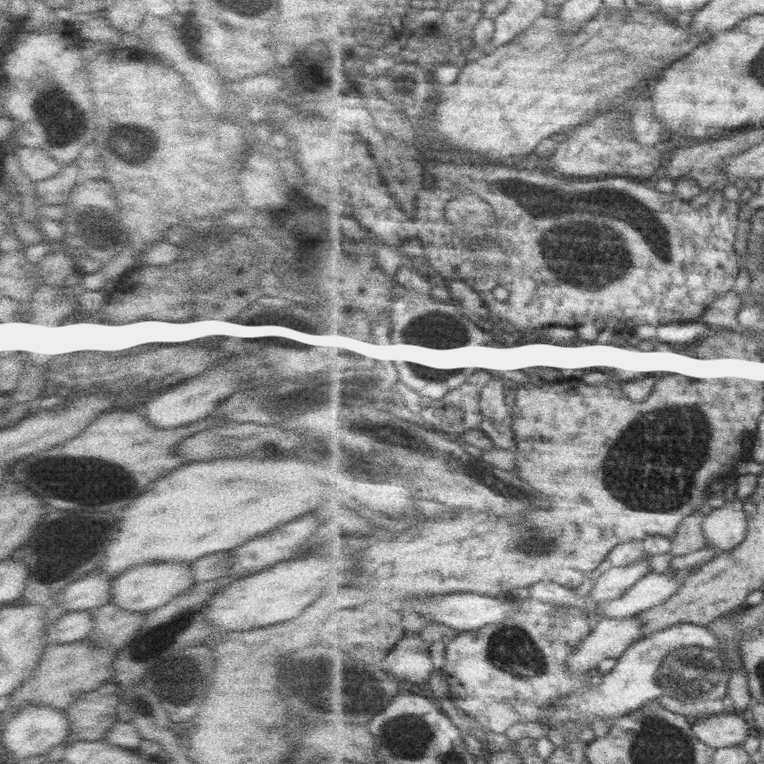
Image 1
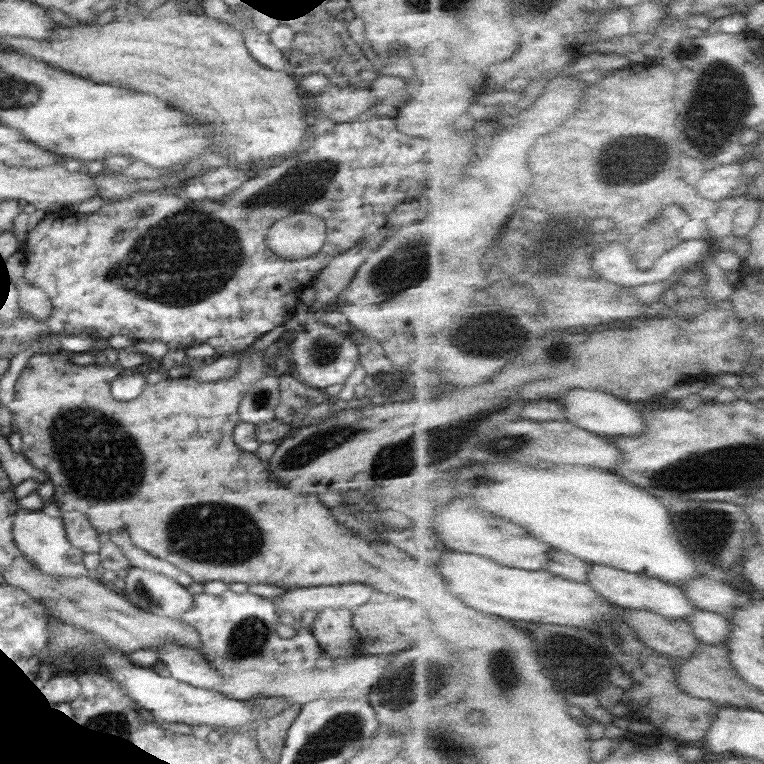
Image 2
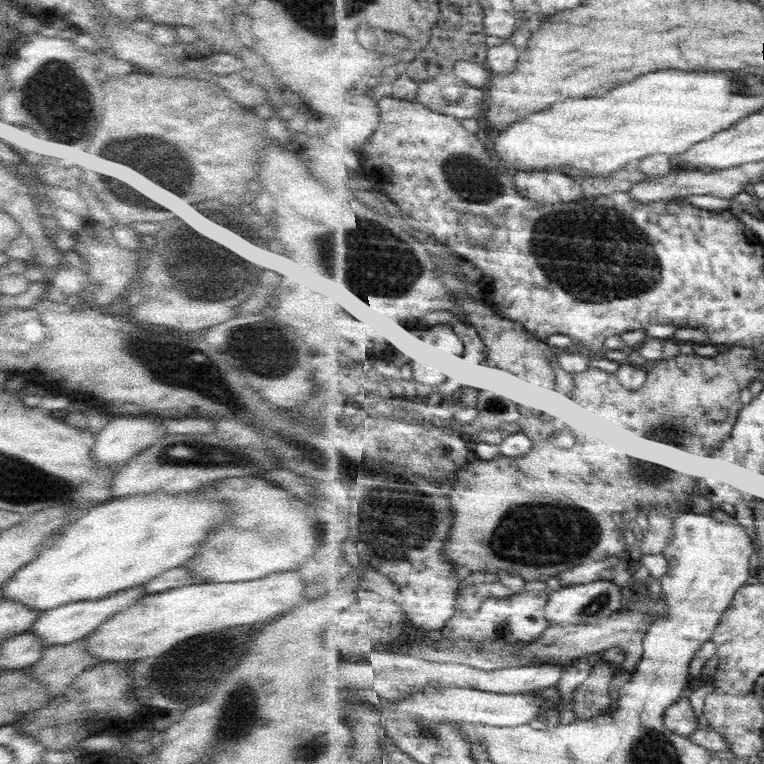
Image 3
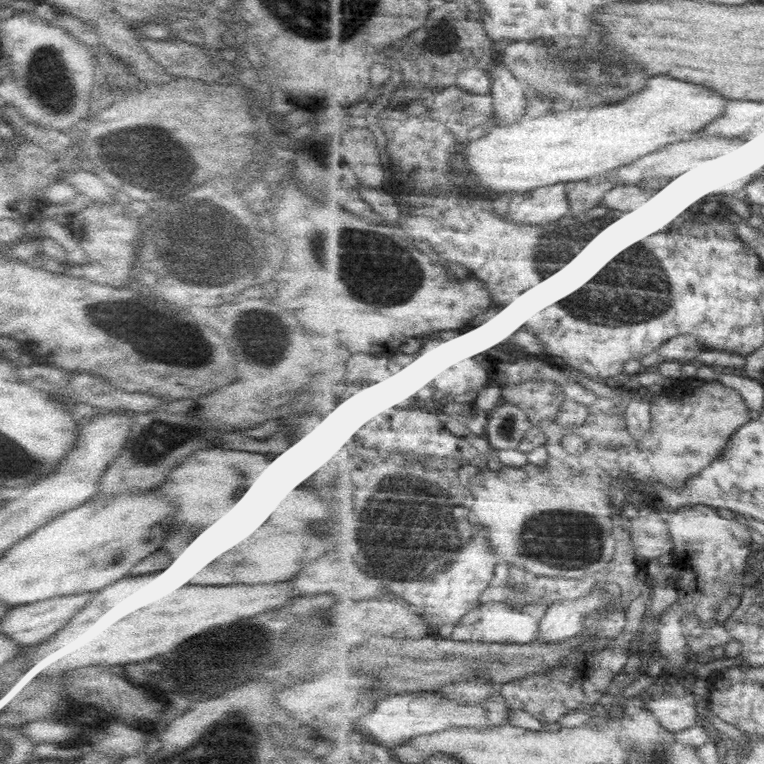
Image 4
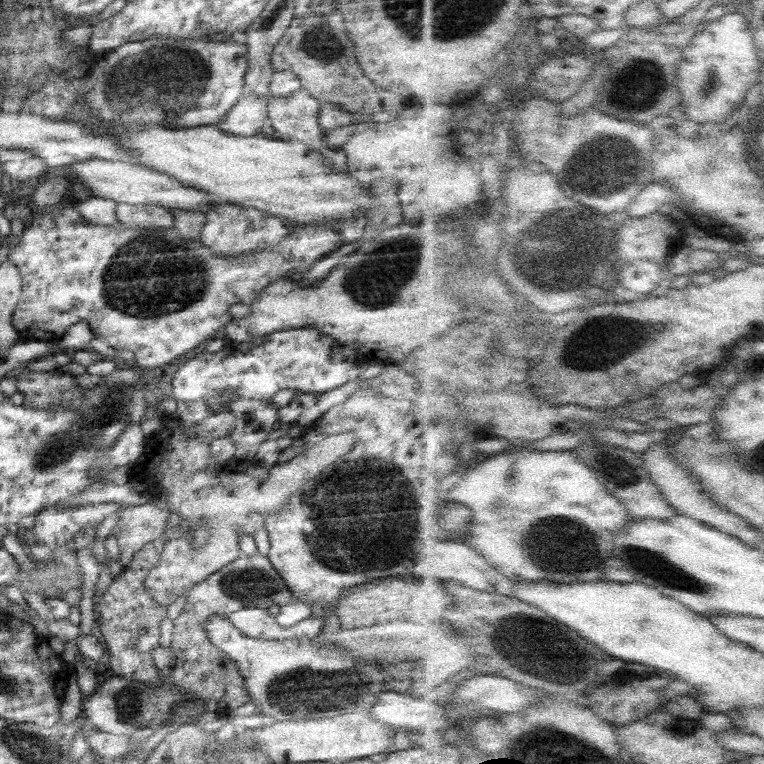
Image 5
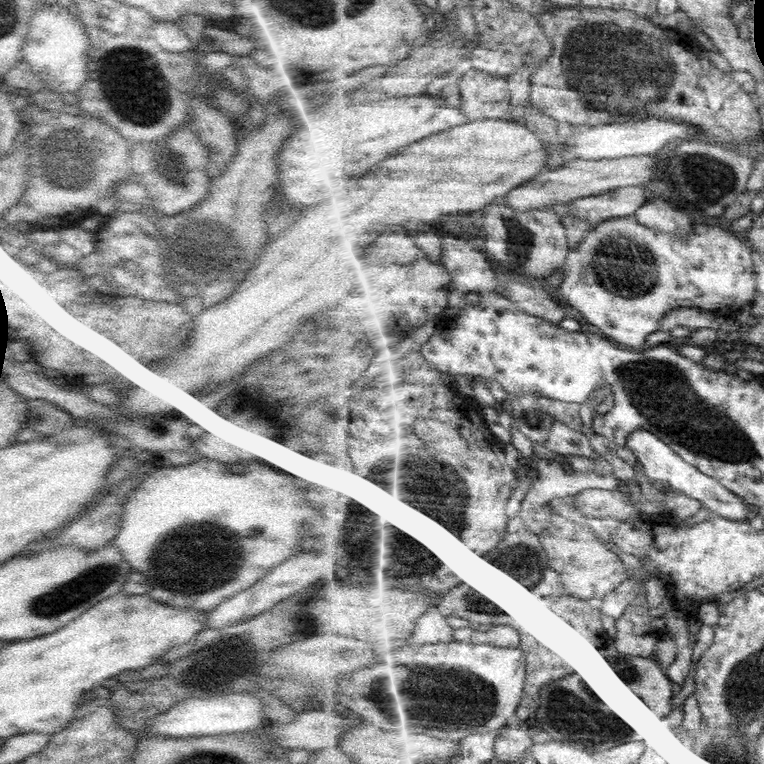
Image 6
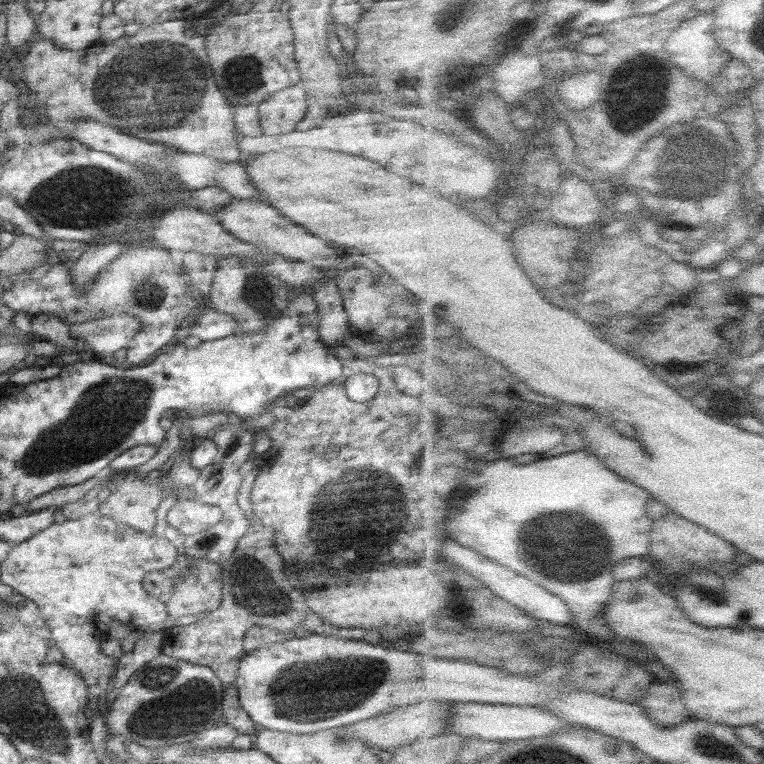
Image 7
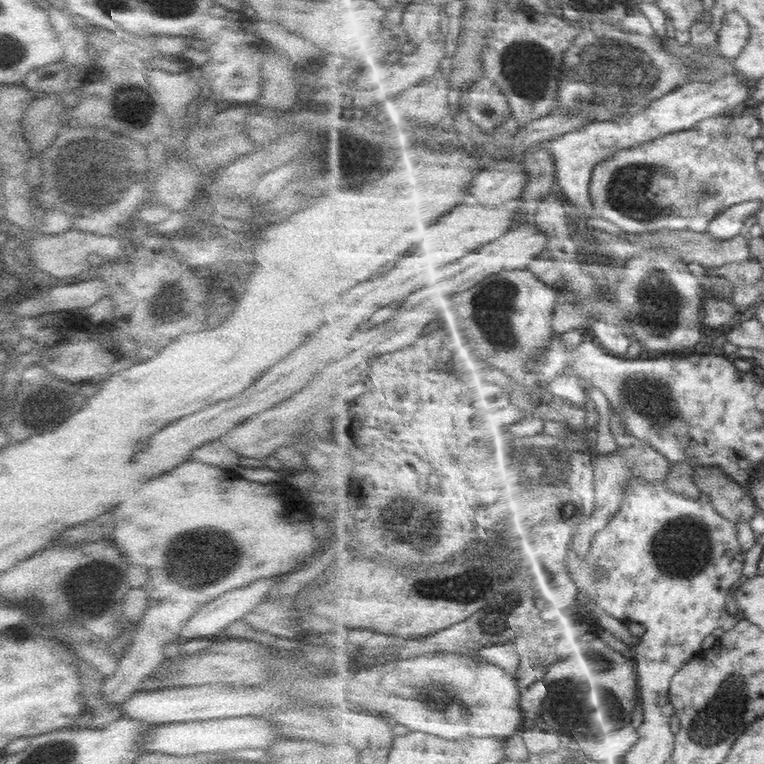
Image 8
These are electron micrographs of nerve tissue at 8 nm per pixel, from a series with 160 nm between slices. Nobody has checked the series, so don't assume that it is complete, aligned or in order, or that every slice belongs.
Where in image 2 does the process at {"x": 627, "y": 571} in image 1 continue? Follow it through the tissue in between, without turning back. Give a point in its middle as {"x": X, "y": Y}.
{"x": 146, "y": 590}

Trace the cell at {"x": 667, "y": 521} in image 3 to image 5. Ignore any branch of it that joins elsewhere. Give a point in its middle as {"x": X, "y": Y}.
{"x": 135, "y": 525}

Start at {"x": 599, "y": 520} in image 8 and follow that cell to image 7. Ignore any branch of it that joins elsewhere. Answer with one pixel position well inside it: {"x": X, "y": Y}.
{"x": 133, "y": 504}

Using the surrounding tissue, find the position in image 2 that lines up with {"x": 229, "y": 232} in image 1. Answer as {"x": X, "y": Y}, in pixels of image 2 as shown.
{"x": 541, "y": 237}

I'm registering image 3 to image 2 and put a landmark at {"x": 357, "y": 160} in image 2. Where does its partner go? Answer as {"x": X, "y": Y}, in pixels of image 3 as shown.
{"x": 415, "y": 149}

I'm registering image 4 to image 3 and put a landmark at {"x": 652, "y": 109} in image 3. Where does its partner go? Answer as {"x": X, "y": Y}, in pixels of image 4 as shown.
{"x": 644, "y": 113}

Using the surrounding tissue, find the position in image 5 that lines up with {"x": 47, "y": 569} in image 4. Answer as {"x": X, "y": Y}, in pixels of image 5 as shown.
{"x": 713, "y": 573}

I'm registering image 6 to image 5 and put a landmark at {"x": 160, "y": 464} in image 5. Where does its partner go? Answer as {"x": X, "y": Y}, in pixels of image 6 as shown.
{"x": 610, "y": 448}

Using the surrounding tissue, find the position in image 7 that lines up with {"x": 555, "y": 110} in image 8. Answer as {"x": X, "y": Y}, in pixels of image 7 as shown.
{"x": 203, "y": 121}

